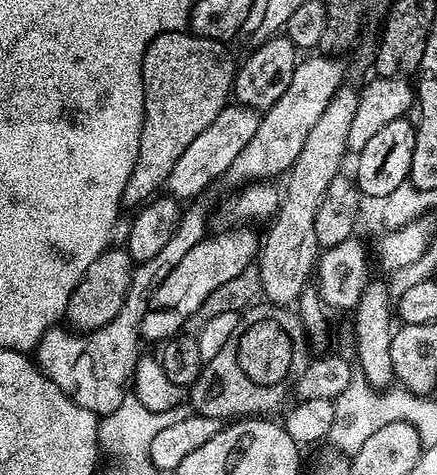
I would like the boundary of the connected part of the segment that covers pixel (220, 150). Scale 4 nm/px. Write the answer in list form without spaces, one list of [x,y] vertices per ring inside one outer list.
[[[228,103],[216,115],[212,123],[200,132],[189,143],[187,150],[176,161],[164,186],[165,192],[175,199],[182,197],[194,197],[212,184],[218,177],[223,178],[236,156],[243,151],[245,144],[256,133],[259,126],[260,115],[255,109],[246,108],[237,103]]]

